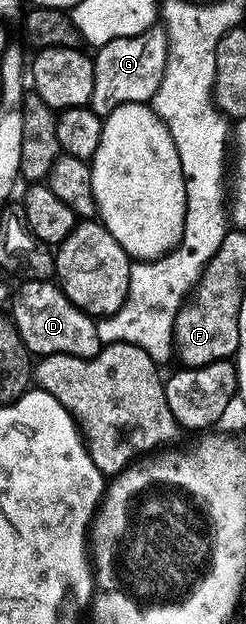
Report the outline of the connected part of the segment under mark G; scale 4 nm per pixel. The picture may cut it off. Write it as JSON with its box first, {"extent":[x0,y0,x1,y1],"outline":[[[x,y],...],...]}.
{"extent":[90,28,166,116],"outline":[[[151,28],[131,38],[114,39],[97,47],[93,59],[94,87],[90,97],[90,109],[105,116],[124,104],[149,103],[156,88],[160,88],[160,80],[164,76],[166,31],[162,28]]]}

